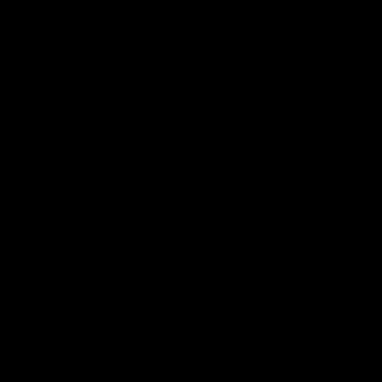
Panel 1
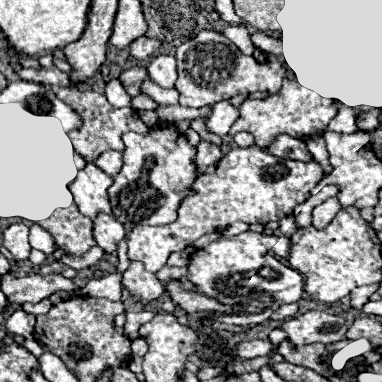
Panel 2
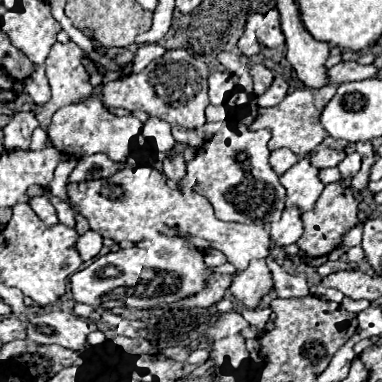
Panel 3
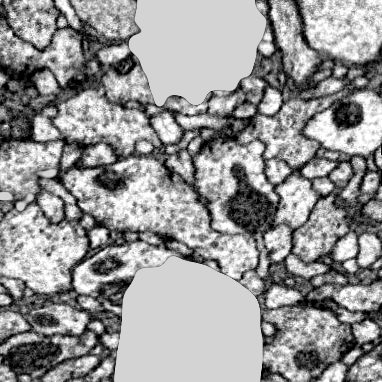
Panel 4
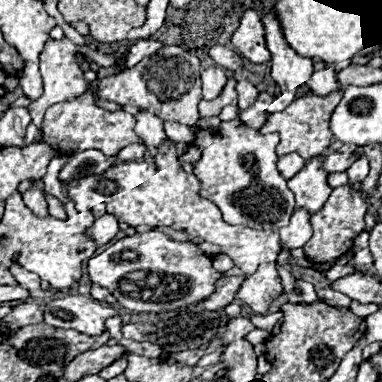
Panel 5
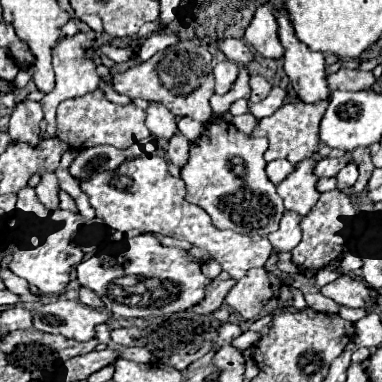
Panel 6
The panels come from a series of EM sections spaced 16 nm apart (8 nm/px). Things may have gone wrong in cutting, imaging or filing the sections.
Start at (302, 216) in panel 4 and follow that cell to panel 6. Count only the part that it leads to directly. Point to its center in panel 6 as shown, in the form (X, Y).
(299, 193)

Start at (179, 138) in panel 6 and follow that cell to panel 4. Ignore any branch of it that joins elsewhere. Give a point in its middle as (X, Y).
(182, 163)

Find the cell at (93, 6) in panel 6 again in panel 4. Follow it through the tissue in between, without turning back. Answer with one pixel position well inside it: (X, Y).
(99, 0)

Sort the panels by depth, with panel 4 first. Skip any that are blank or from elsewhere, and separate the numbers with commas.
4, 2, 3, 5, 6

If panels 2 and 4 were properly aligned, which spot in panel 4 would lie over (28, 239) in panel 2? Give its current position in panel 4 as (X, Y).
(359, 247)

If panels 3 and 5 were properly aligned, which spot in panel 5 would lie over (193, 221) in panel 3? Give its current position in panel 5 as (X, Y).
(201, 226)

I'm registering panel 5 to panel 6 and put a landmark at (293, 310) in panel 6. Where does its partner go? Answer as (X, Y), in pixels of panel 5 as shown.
(305, 305)

